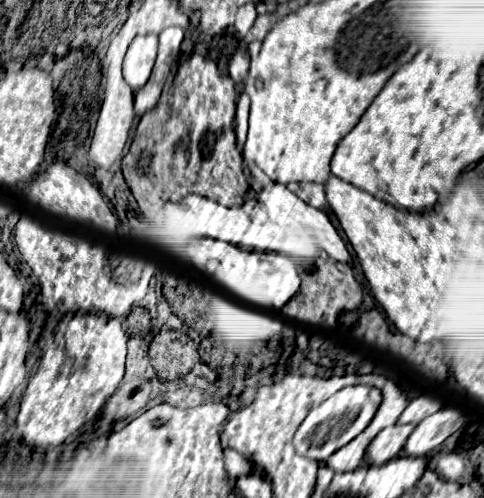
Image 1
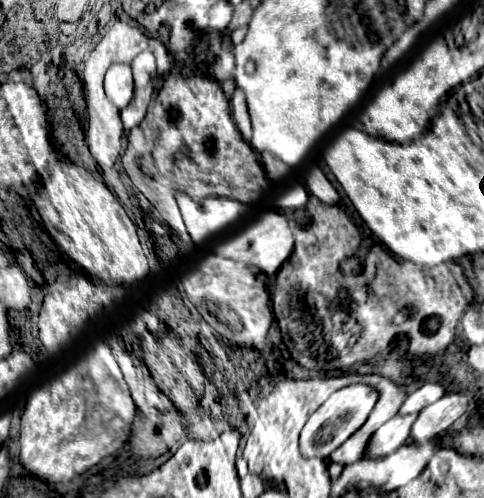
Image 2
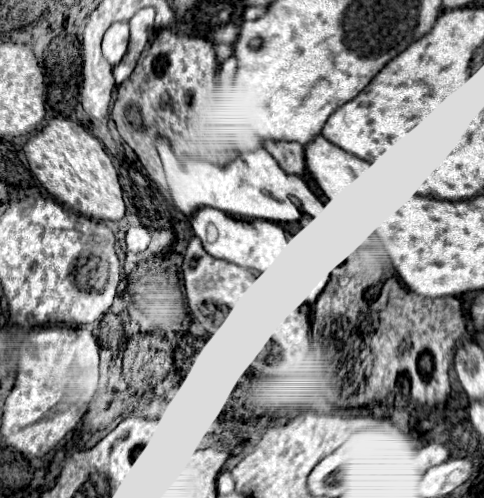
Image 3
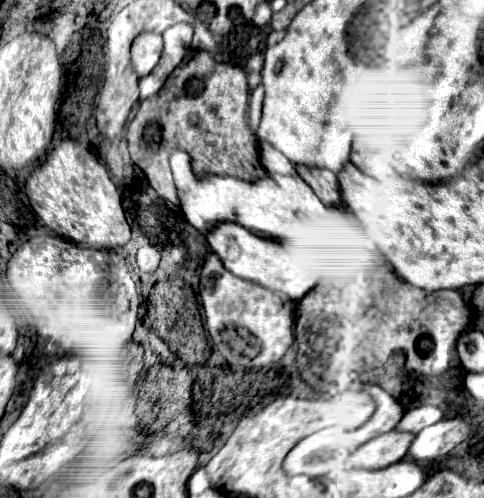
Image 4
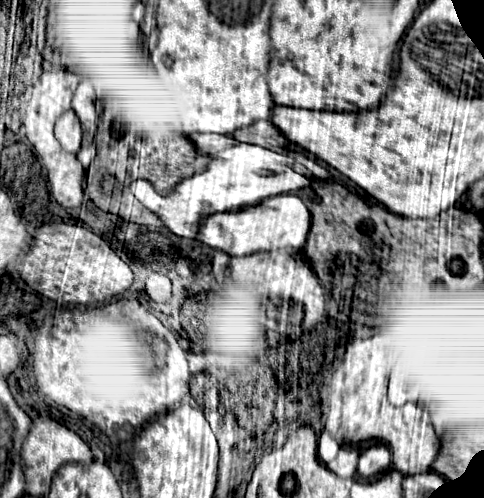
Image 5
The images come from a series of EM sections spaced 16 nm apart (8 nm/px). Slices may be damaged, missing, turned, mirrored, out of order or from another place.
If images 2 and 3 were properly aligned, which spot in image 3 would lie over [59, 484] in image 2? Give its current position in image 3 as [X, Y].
[34, 459]

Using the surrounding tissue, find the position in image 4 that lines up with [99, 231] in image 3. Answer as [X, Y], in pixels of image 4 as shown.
[111, 258]

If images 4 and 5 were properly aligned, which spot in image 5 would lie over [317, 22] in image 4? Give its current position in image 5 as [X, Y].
[176, 8]

